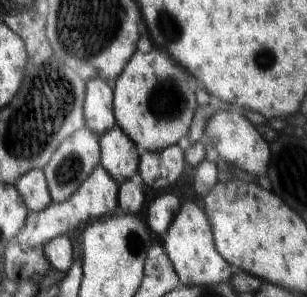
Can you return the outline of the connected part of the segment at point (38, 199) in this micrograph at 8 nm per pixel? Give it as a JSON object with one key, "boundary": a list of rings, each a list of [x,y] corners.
{"boundary":[[[34,169],[28,171],[18,183],[16,188],[19,188],[19,192],[23,195],[23,199],[27,201],[28,210],[34,212],[44,211],[44,208],[48,208],[48,204],[51,204],[53,200],[50,200],[48,194],[48,186],[46,186],[46,173],[43,169]]]}

